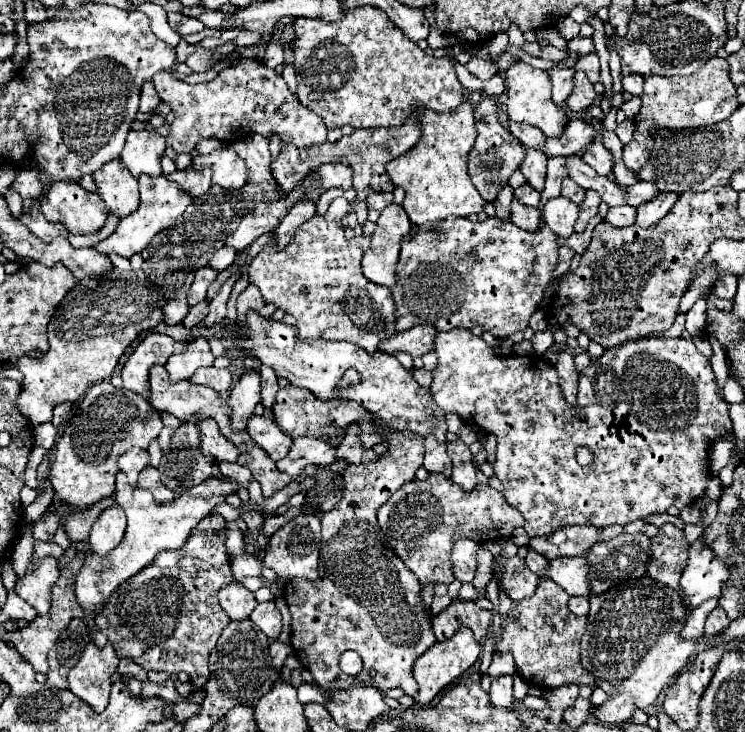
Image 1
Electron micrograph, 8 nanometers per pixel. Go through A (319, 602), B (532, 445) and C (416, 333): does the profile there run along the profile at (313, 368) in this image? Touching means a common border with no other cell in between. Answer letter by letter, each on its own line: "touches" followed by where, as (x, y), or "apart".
A: touches (406, 432)
B: touches (435, 401)
C: touches (386, 352)

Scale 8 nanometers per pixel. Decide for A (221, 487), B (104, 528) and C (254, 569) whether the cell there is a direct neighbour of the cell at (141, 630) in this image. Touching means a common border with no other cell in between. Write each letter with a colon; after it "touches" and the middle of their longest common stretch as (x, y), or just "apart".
A: touches (146, 565)
B: apart
C: touches (231, 570)

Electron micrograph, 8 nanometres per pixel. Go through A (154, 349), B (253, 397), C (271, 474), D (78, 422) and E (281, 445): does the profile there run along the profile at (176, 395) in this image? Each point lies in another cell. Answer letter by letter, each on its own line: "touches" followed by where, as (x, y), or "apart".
A: touches (149, 378)
B: touches (230, 419)
C: touches (248, 452)
D: touches (153, 406)
E: touches (250, 437)

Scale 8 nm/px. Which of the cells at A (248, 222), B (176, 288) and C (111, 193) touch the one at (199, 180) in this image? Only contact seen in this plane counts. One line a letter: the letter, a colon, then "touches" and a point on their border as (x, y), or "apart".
A: apart
B: touches (205, 193)
C: apart

